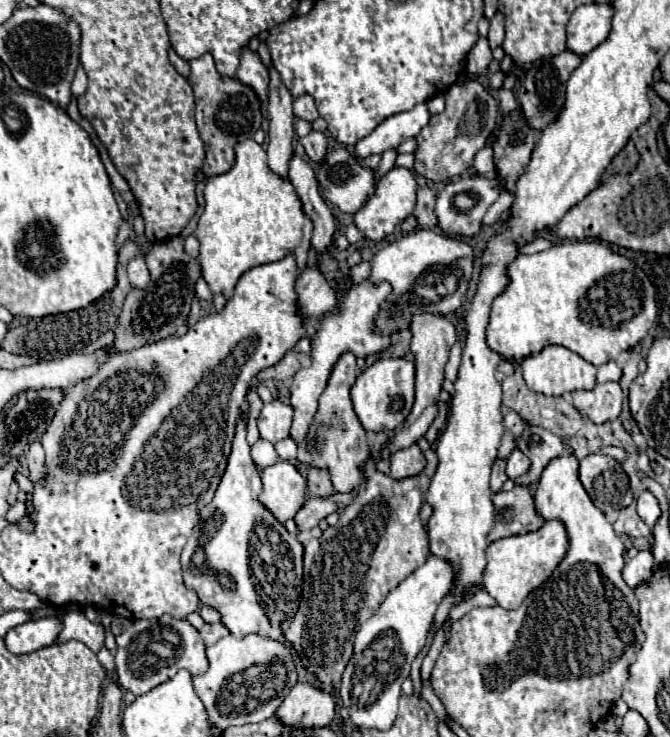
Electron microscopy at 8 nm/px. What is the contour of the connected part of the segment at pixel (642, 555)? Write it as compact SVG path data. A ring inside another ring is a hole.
M638 552L634 558L630 558L624 566L624 580L630 588L636 588L638 584L650 580L654 570L654 558L650 552Z

